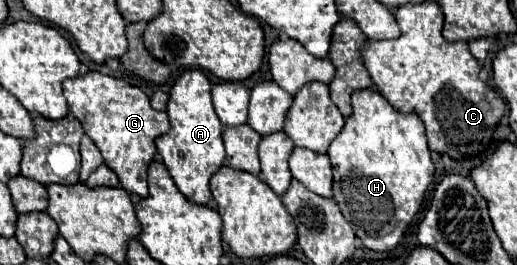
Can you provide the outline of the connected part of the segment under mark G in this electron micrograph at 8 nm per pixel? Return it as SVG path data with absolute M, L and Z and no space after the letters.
M96 70L68 78L62 86L70 112L82 122L86 134L100 148L104 162L118 174L122 188L144 198L144 194L148 194L146 170L156 154L154 140L170 130L166 112L154 110L150 98L138 86Z

